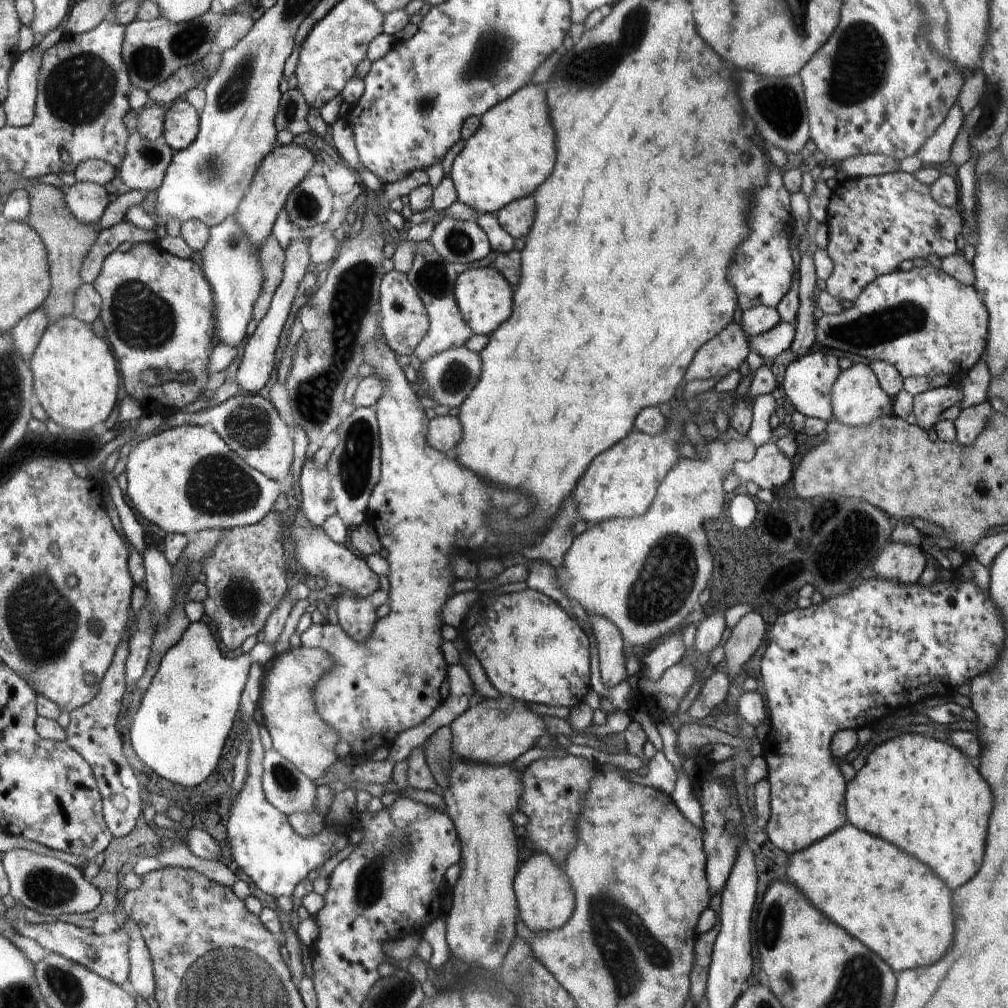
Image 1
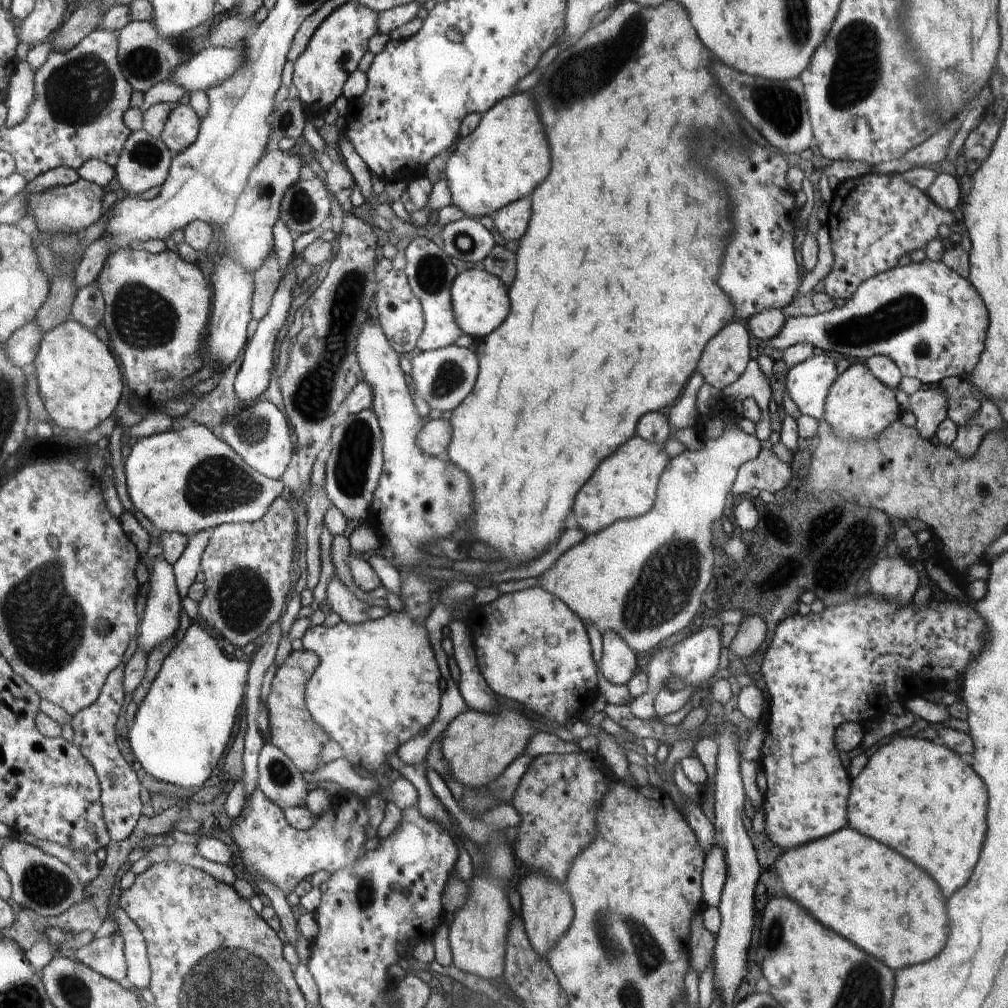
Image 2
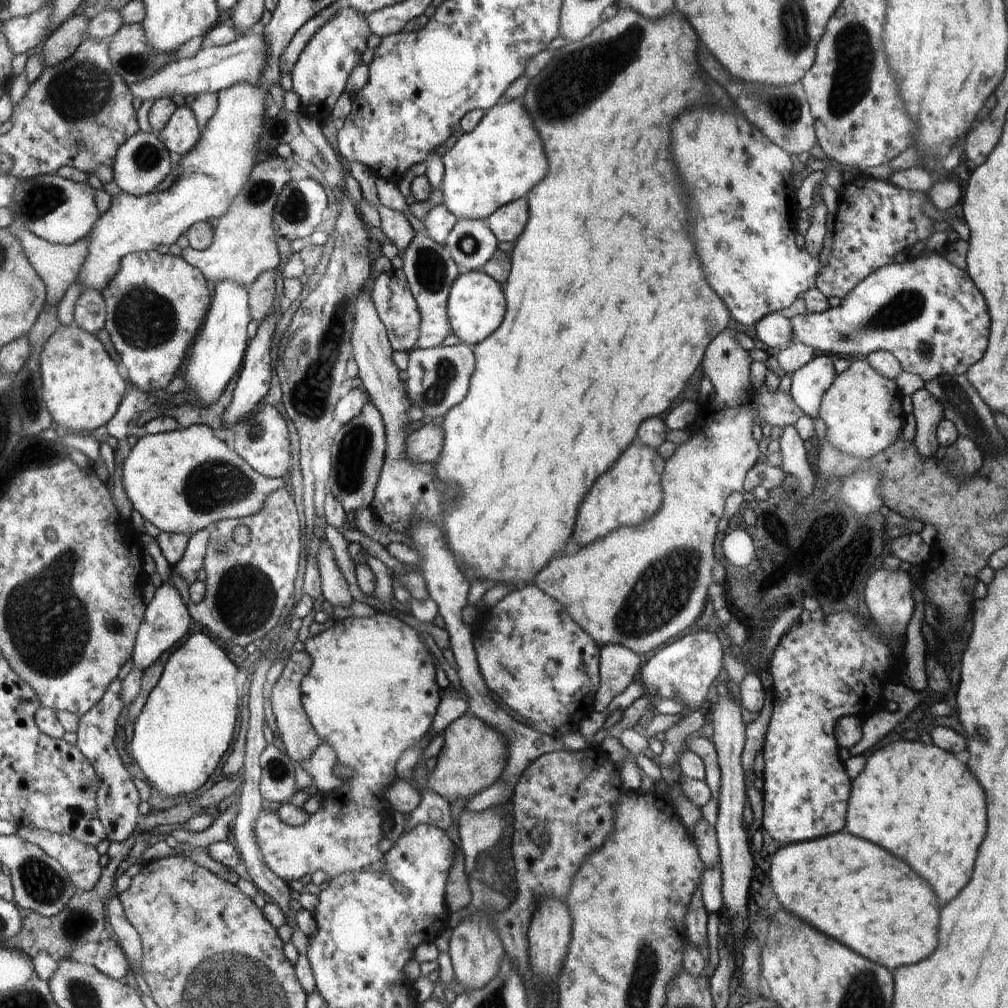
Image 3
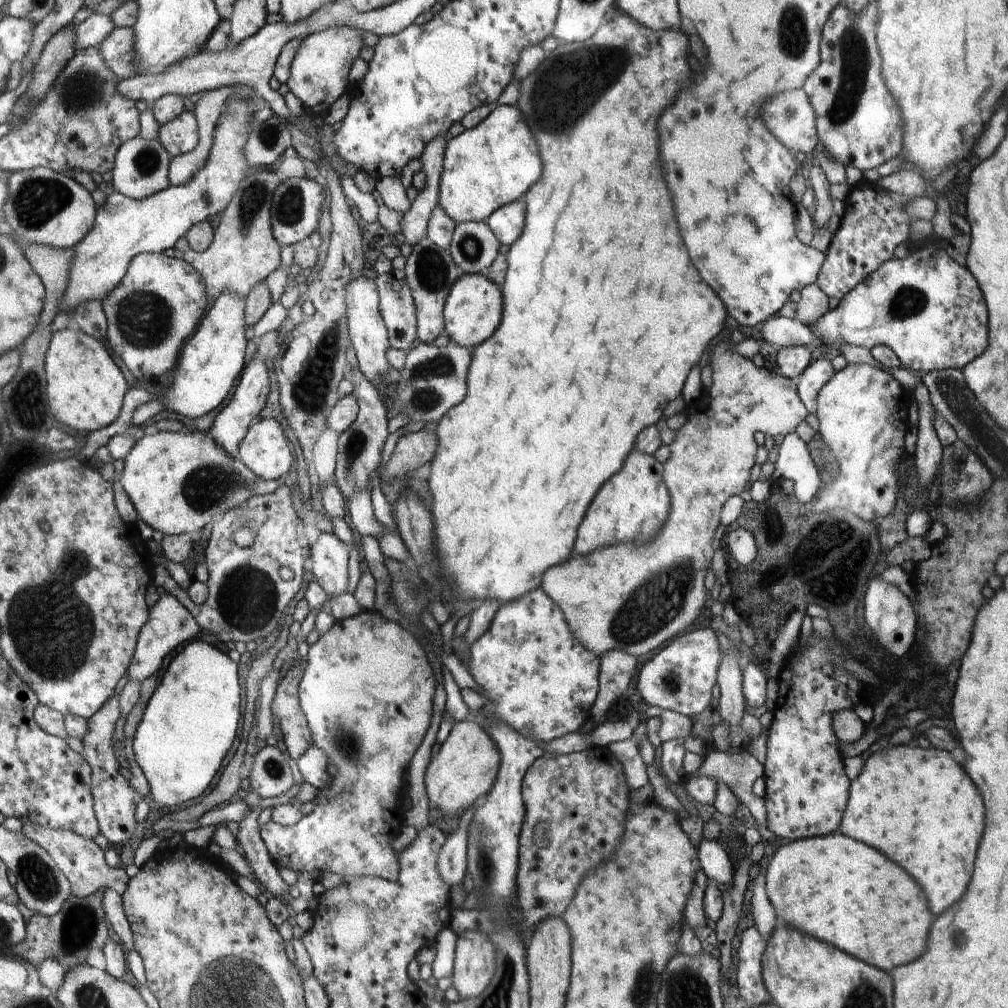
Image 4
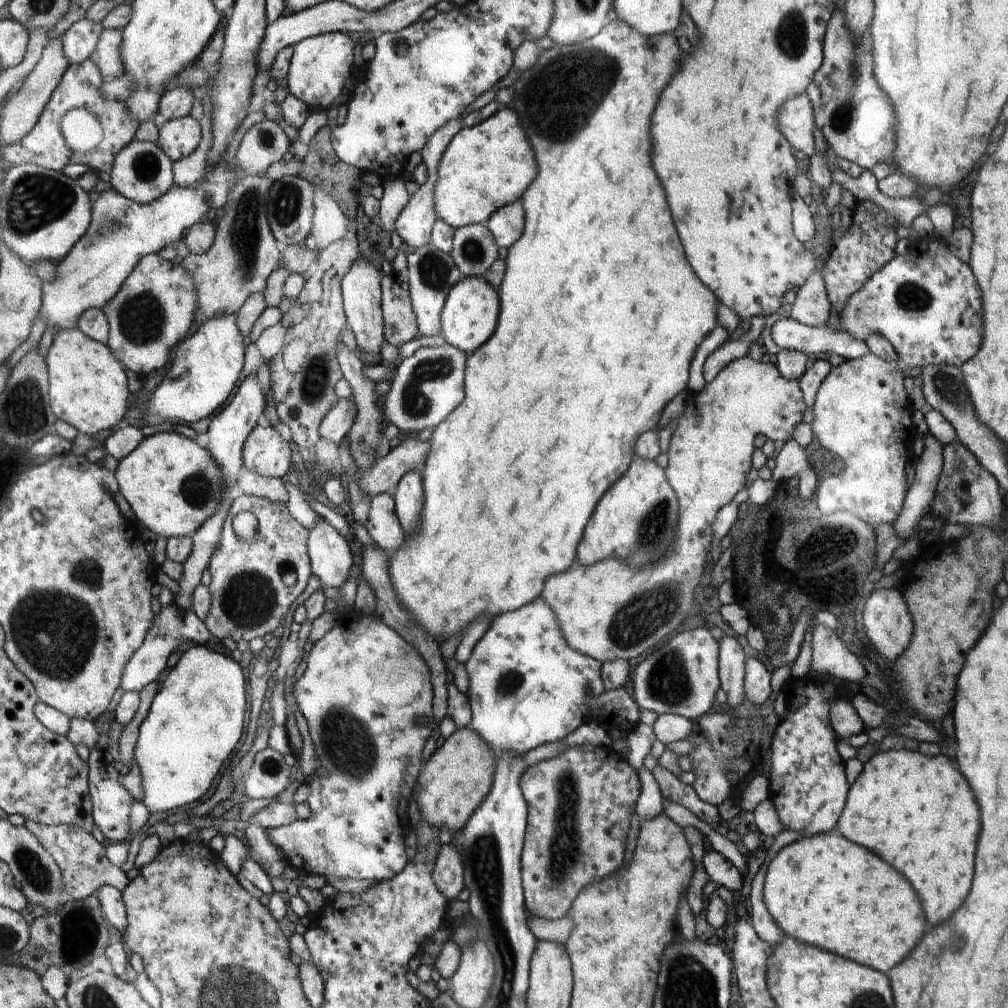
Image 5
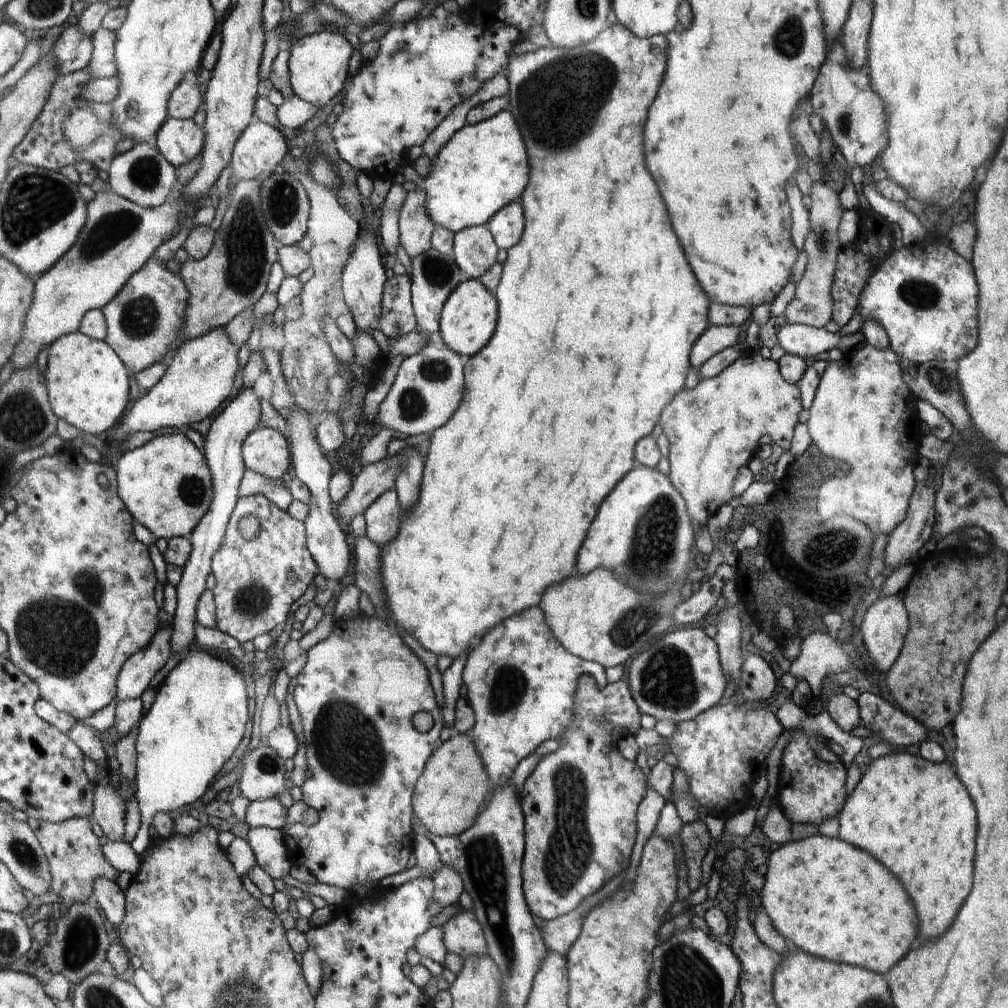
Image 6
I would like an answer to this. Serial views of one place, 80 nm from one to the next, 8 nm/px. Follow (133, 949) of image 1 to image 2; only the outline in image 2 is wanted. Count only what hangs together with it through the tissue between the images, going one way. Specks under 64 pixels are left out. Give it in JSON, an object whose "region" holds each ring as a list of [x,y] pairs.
{"region":[[[119,907],[115,913],[116,932],[121,934],[127,964],[127,977],[134,991],[149,989],[151,966],[146,954],[147,944],[134,921]]]}

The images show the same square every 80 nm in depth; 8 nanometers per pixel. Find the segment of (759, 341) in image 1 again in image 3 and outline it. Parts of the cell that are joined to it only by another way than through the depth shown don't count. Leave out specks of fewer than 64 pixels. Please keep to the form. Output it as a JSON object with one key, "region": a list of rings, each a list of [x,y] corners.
{"region":[[[940,254],[908,257],[903,263],[884,265],[869,274],[841,304],[821,313],[806,313],[790,319],[793,340],[842,357],[867,357],[876,351],[888,351],[896,357],[902,370],[920,376],[924,382],[938,375],[961,375],[986,352],[990,316],[980,290],[965,270],[955,267]]]}

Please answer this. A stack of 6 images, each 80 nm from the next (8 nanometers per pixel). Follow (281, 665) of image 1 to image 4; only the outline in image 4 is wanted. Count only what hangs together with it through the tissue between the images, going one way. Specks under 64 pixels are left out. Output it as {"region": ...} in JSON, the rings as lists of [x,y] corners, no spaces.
{"region":[[[296,654],[293,665],[279,682],[271,703],[271,712],[278,718],[284,746],[294,760],[300,759],[313,744],[312,732],[300,703],[300,684],[306,667],[307,661]]]}

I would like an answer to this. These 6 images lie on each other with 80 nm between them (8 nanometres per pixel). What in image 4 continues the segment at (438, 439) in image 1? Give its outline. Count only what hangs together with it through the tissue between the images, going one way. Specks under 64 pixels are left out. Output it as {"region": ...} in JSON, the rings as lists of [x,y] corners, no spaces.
{"region":[[[435,431],[406,433],[399,438],[394,452],[381,472],[381,486],[393,478],[416,472],[436,454],[439,440]]]}

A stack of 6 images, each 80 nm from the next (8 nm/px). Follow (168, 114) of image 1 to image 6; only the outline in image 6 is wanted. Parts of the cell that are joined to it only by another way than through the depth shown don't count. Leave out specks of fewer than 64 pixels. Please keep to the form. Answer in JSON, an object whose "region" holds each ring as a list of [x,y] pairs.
{"region":[[[166,118],[164,125],[153,140],[162,156],[174,168],[190,162],[205,144],[204,133],[194,119]]]}

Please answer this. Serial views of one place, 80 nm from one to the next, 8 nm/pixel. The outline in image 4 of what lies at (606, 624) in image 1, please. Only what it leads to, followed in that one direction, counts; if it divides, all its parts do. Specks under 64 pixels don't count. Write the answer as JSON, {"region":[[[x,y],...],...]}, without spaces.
{"region":[[[609,650],[599,658],[599,669],[598,694],[590,709],[591,718],[597,725],[607,722],[606,714],[611,704],[620,697],[624,698],[624,692],[628,691],[628,685],[631,684],[635,671],[637,671],[636,657],[629,652]]]}

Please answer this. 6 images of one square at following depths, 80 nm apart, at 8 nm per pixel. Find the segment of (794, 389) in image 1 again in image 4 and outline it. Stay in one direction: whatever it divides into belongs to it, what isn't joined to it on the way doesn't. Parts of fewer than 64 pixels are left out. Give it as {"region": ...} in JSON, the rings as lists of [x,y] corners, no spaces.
{"region":[[[826,358],[814,360],[797,379],[796,390],[802,404],[809,413],[817,411],[818,391],[834,376],[832,363]]]}

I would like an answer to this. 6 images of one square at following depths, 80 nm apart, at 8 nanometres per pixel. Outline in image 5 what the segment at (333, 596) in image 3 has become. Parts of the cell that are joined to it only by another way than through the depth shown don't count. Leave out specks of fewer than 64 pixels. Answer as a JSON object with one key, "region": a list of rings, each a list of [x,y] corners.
{"region":[[[323,518],[310,531],[309,553],[313,571],[324,586],[340,588],[354,564],[348,542]]]}

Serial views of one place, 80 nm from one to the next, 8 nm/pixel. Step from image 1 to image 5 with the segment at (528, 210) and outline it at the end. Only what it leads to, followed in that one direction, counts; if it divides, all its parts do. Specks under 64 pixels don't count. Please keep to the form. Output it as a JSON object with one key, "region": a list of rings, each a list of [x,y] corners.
{"region":[[[521,199],[499,208],[486,222],[495,243],[508,249],[523,235],[524,225],[525,210]]]}

